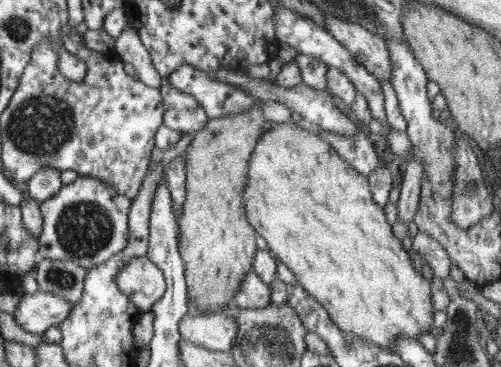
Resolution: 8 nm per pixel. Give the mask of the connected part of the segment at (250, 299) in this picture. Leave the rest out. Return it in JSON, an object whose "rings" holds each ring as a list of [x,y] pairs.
{"rings":[[[253,271],[244,277],[243,285],[240,285],[239,293],[236,293],[232,301],[234,306],[244,309],[271,309],[271,286],[260,280]]]}

